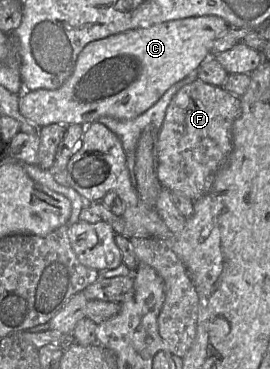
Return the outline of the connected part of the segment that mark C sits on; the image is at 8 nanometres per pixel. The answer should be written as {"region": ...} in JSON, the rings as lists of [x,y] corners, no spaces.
{"region":[[[219,16],[170,20],[113,34],[88,43],[80,52],[72,75],[54,90],[24,91],[19,111],[34,126],[88,125],[102,117],[133,119],[152,107],[175,83],[211,56],[215,40],[229,29]]]}

